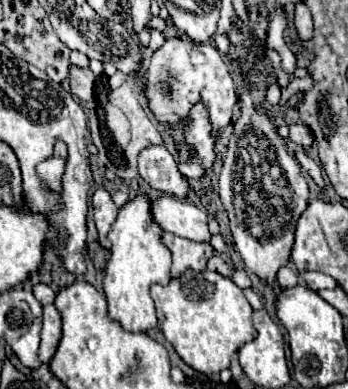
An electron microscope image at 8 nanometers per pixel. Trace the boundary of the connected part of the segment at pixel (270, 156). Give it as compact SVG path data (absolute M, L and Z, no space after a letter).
M238 17L232 19L232 29L226 33L226 37L230 41L226 57L246 87L238 95L240 117L234 119L232 139L222 163L218 195L230 219L234 249L244 259L244 265L276 293L280 293L282 287L278 285L278 271L290 261L296 223L308 205L310 193L296 157L286 149L284 139L276 131L274 119L264 107L268 91L266 73L258 71L256 63L246 59L252 49L248 35L240 31Z

